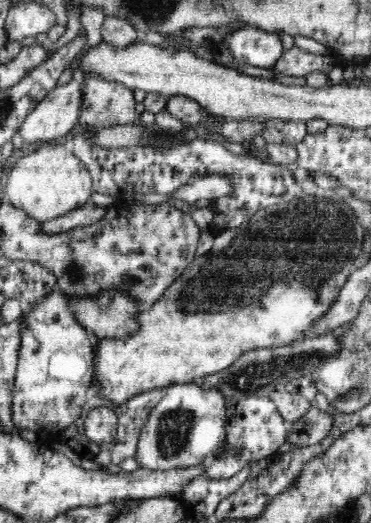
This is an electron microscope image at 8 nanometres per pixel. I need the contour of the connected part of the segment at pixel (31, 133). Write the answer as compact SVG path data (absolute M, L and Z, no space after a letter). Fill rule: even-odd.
M78 79L56 86L35 110L30 111L18 134L24 143L35 146L54 143L79 123L83 99L83 84Z

